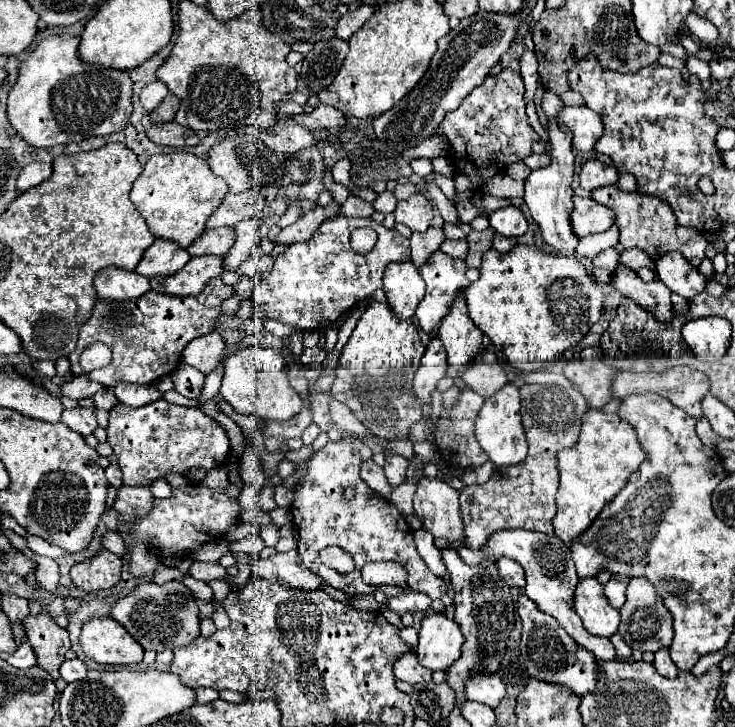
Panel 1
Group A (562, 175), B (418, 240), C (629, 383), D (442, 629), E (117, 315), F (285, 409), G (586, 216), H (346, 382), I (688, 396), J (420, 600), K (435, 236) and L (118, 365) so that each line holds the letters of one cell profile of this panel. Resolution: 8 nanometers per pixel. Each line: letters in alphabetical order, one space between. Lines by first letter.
A
B K
C I
D
E L
F
G
H
J

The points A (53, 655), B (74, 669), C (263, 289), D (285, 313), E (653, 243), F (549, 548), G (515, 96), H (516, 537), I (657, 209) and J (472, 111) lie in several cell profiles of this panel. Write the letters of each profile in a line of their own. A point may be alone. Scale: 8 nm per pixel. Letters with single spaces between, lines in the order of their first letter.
A
B
C D
E I
F H
G J

